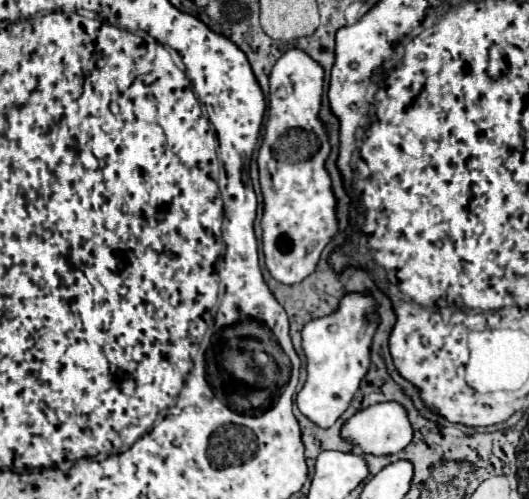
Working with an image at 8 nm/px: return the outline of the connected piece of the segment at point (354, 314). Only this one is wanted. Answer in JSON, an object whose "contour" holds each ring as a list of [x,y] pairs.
{"contour":[[[349,293],[343,297],[339,309],[333,315],[309,321],[303,327],[301,347],[307,359],[307,379],[297,393],[297,407],[317,427],[331,427],[359,389],[363,377],[369,371],[369,347],[377,323],[379,319],[375,315],[375,301],[359,293]]]}

